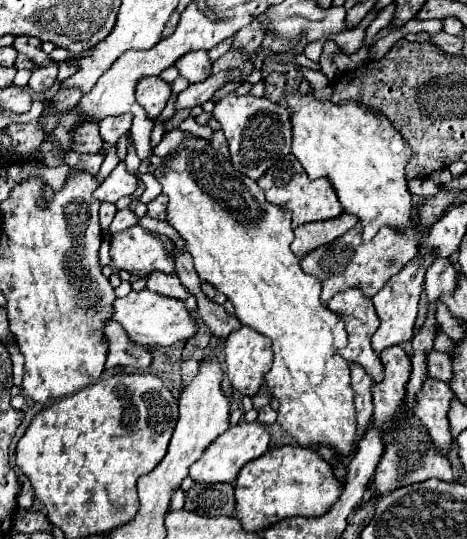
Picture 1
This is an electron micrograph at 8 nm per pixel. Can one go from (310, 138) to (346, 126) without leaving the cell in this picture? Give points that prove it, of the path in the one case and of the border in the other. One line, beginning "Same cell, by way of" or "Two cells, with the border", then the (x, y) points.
Same cell, by way of (325, 124)

